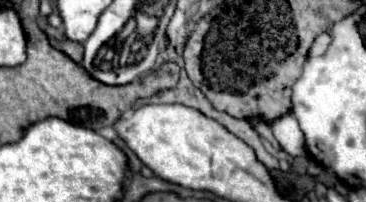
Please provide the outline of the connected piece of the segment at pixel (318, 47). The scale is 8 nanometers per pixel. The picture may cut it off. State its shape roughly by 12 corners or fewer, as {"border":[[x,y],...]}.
{"border":[[328,32],[318,34],[310,56],[324,54],[330,44]]}

